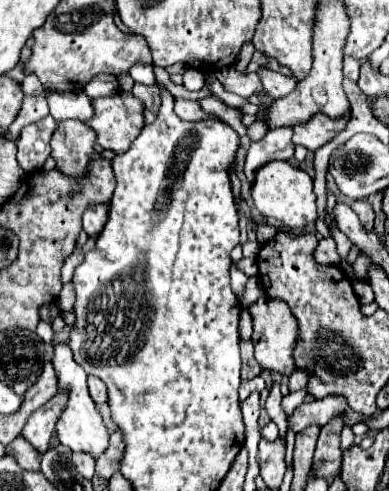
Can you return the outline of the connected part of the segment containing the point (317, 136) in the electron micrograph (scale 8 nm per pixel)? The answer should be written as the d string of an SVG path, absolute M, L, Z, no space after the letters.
M317 114L307 124L293 128L293 144L301 144L307 150L315 152L323 144L327 144L337 132L341 132L345 128L347 120L349 120L347 116L341 120L331 120L323 114Z

